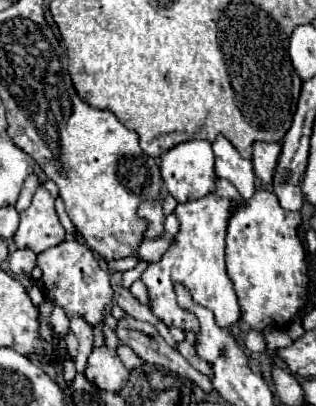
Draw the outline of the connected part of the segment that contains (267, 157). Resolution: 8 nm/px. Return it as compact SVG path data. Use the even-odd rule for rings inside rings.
M256 143L254 145L254 157L252 157L254 173L264 183L272 181L274 167L278 161L278 147L280 147L280 143Z

